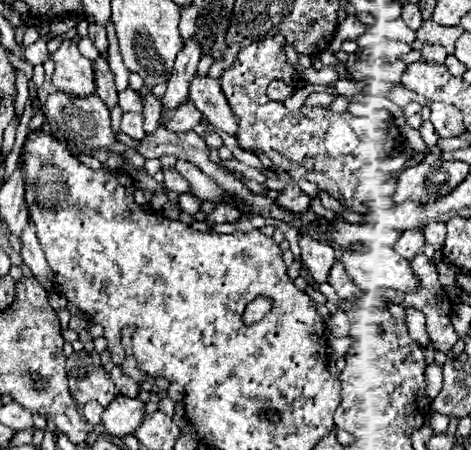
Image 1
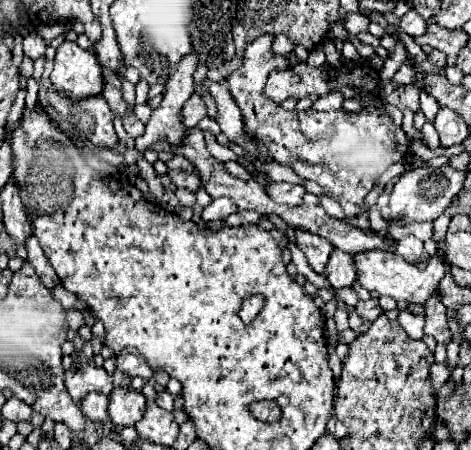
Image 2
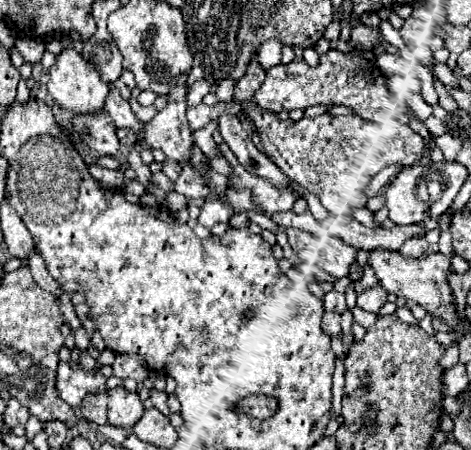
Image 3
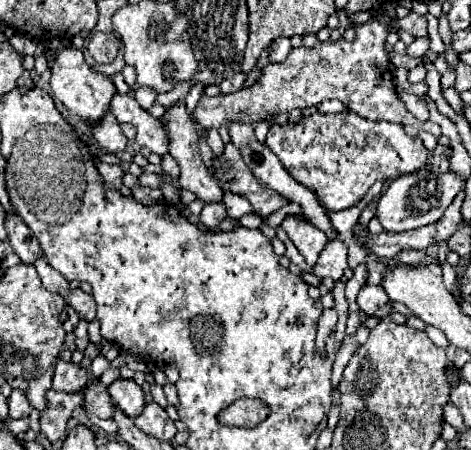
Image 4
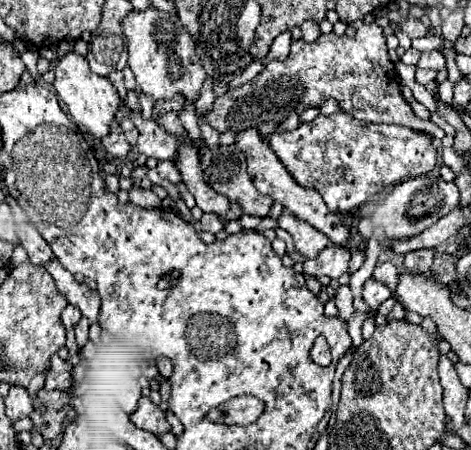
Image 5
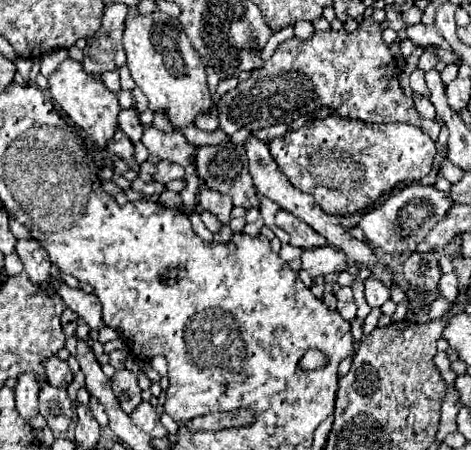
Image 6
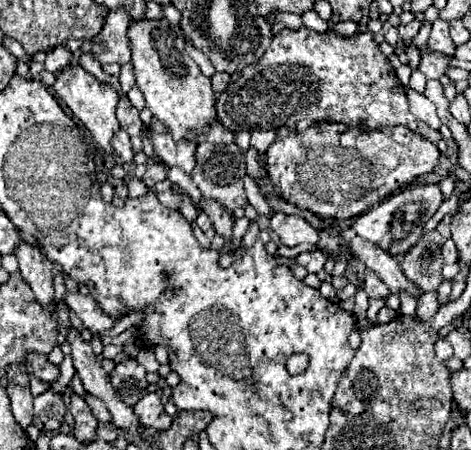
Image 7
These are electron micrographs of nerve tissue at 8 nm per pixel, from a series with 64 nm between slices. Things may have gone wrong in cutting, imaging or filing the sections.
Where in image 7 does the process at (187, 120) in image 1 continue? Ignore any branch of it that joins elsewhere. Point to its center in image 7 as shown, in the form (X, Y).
(350, 80)

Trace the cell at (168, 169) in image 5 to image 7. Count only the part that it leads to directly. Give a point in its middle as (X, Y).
(157, 172)

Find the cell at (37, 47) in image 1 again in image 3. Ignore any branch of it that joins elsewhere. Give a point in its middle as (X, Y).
(33, 50)

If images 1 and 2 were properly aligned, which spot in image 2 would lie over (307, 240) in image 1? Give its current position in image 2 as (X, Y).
(307, 235)

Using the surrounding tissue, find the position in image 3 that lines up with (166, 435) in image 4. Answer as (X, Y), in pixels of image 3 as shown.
(164, 440)

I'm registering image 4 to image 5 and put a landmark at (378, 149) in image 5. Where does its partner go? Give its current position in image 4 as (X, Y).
(374, 149)

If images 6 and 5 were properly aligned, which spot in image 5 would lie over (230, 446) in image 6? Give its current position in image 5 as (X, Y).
(234, 439)

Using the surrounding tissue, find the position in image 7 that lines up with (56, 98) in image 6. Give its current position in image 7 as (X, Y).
(60, 93)

